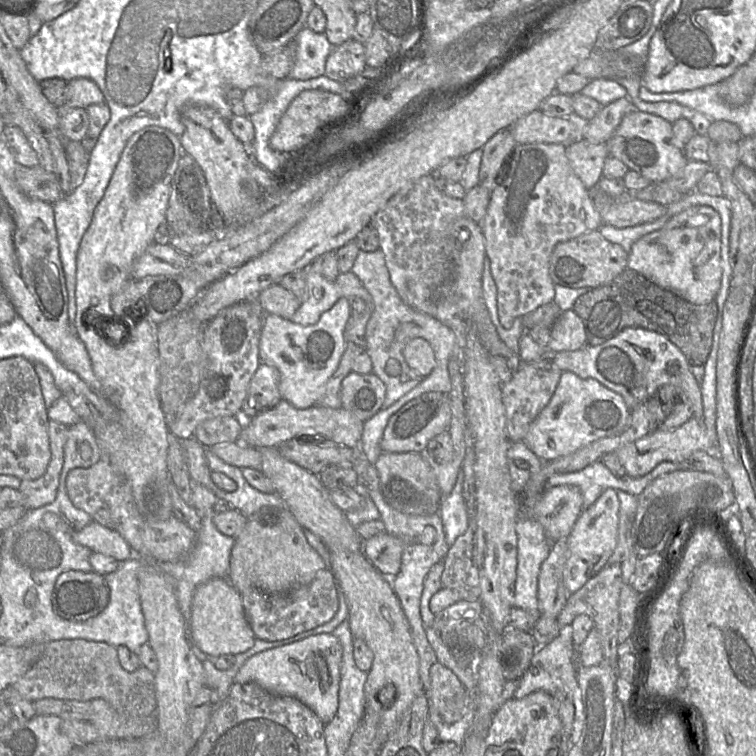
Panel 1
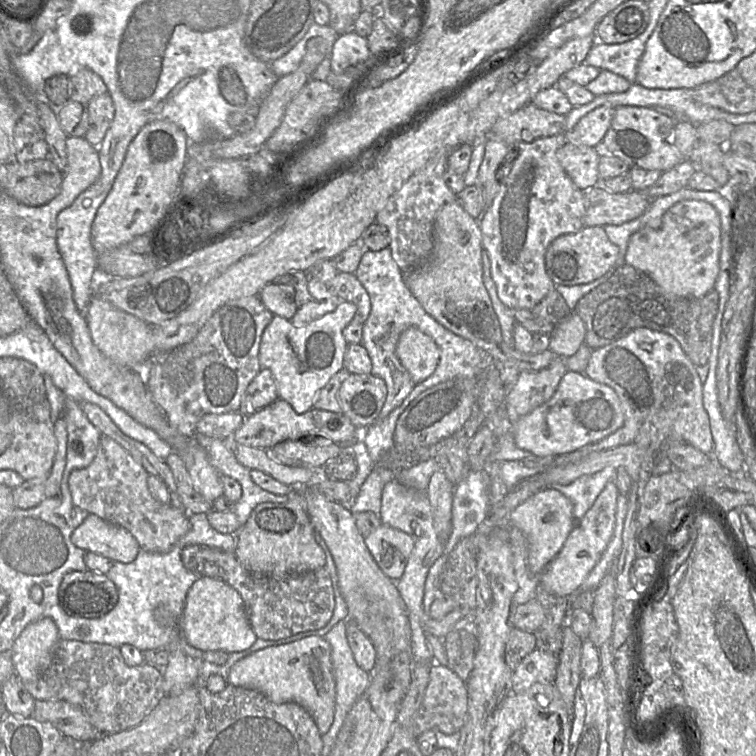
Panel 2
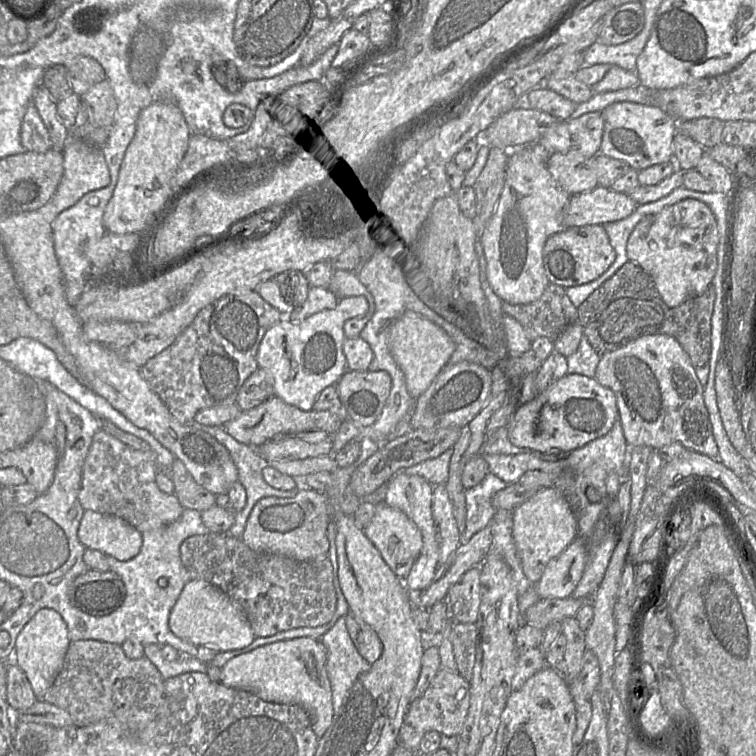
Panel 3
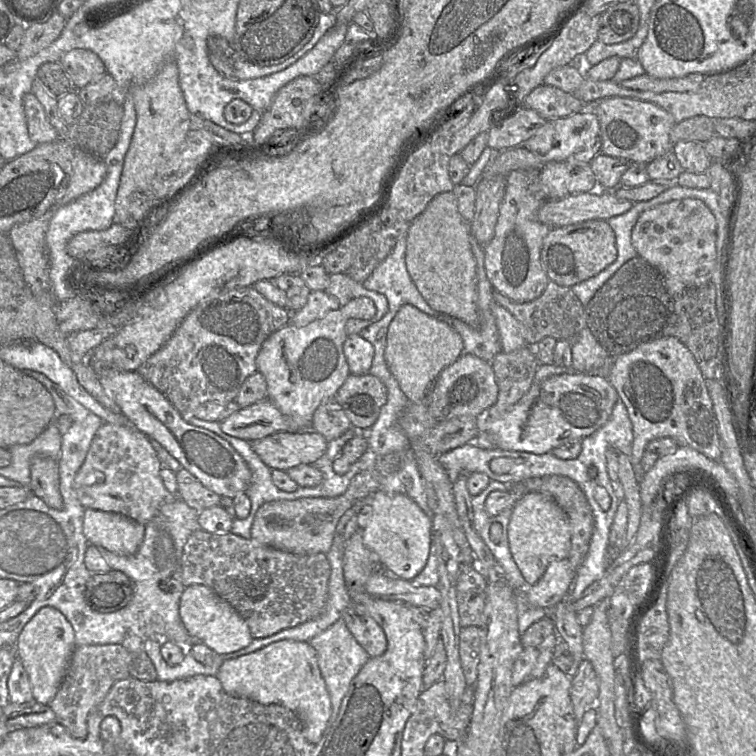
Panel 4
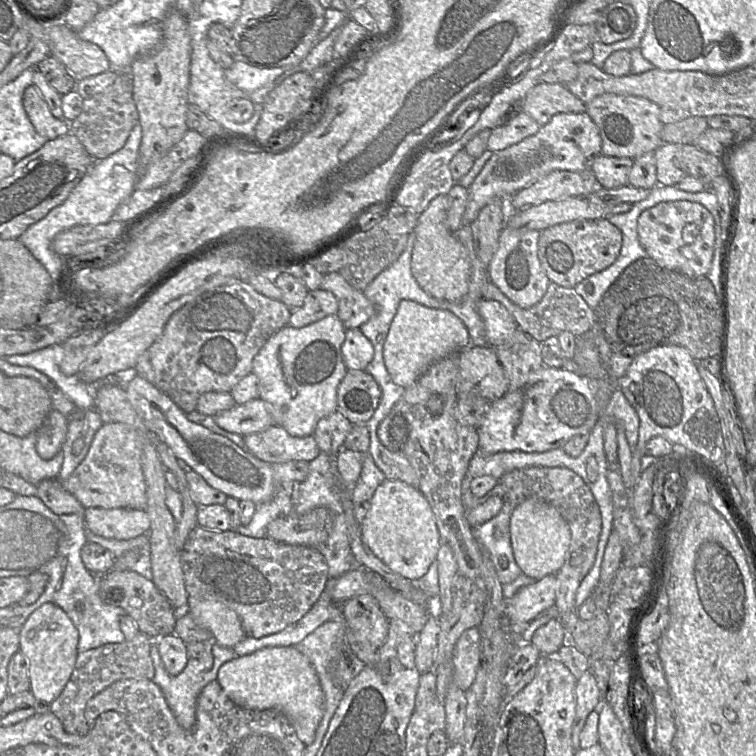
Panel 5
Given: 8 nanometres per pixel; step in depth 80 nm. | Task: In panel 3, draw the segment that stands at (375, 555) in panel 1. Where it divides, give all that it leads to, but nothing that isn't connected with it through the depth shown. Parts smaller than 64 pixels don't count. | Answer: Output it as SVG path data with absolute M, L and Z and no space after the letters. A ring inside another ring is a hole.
M382 502L375 505L374 517L364 533L391 571L400 580L407 578L423 547L422 533L418 526L404 512Z

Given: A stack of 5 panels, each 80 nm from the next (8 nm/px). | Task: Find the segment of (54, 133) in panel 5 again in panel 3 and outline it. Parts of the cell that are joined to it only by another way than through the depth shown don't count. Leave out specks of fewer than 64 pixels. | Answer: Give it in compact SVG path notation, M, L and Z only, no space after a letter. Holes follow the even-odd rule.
M31 103L23 117L20 130L21 144L29 152L45 153L51 148L51 140L37 108Z

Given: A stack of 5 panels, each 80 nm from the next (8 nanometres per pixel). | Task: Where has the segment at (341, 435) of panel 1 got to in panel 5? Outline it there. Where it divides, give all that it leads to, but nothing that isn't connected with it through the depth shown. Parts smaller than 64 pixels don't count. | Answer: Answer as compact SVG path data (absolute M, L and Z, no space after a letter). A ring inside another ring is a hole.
M259 397L218 413L214 421L227 432L241 436L261 432L274 425L267 404Z

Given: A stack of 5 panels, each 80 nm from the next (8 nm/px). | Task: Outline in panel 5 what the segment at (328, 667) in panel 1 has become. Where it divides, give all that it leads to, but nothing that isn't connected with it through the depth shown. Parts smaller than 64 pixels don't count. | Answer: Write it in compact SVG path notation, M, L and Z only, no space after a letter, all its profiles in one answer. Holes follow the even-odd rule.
M294 646L267 647L227 661L220 667L217 681L236 705L249 710L280 711L289 719L298 738L305 746L314 742L316 730L324 714L324 693L315 669Z

